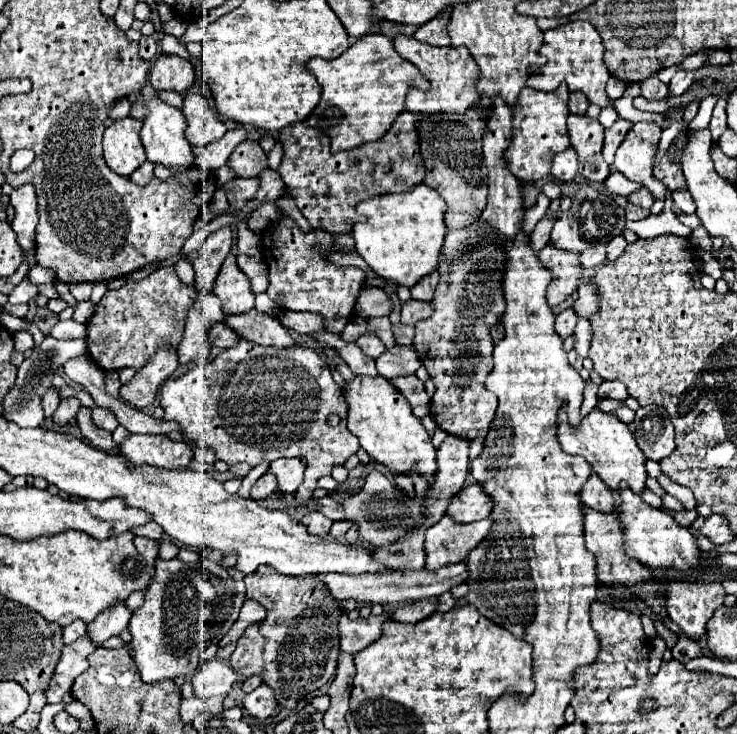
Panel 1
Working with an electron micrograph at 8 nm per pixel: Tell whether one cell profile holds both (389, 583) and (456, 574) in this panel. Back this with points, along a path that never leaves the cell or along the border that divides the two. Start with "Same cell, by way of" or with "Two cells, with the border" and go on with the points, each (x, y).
Same cell, by way of (422, 580)

